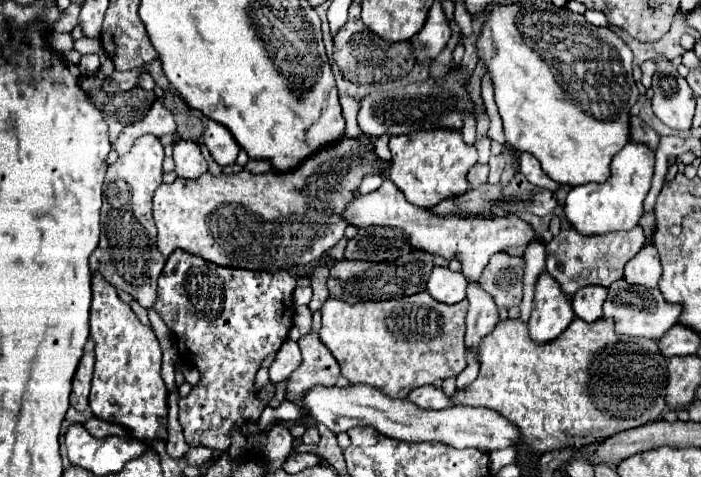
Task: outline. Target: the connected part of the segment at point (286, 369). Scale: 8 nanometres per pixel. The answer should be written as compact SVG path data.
M286 340L282 344L282 348L278 350L276 354L276 360L274 364L270 366L270 380L274 384L278 382L284 382L290 378L290 374L300 366L300 348L296 342L292 340Z

